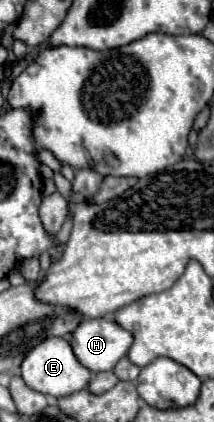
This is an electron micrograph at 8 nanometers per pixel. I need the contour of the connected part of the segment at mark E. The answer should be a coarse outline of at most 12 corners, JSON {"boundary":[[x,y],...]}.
{"boundary":[[42,340],[22,364],[36,392],[64,398],[92,372],[68,340]]}

